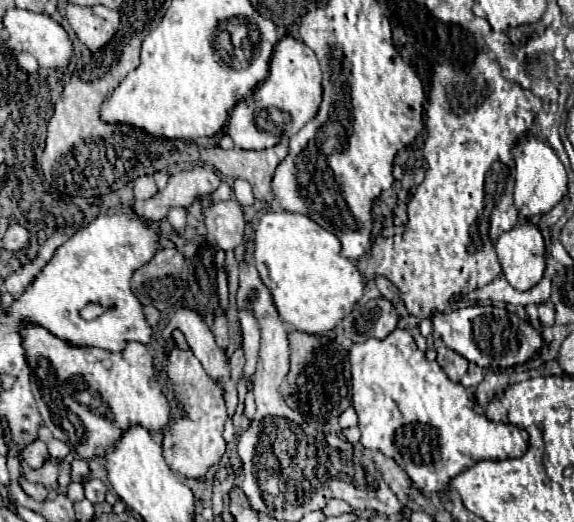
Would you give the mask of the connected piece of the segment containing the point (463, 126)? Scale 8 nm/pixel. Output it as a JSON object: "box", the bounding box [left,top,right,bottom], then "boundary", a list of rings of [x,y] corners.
{"box":[367,52,542,320],"boundary":[[[484,52],[476,56],[468,70],[456,70],[450,64],[434,68],[426,110],[426,178],[408,202],[406,232],[388,238],[378,236],[367,257],[367,277],[373,279],[380,275],[388,278],[398,288],[406,310],[418,320],[430,318],[432,312],[444,312],[450,298],[470,294],[472,290],[490,284],[502,272],[494,244],[502,232],[518,224],[518,210],[512,202],[514,158],[510,150],[516,140],[530,134],[530,126],[540,108],[542,100],[522,86],[508,82],[502,76],[500,64]]]}

